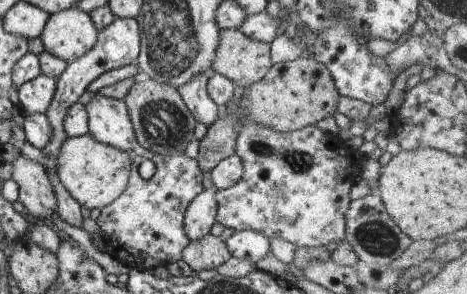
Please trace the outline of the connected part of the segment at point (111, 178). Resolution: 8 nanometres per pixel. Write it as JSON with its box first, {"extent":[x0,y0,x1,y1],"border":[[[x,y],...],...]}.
{"extent":[57,133,132,209],"border":[[[90,133],[68,138],[57,157],[57,174],[70,195],[88,209],[102,209],[111,204],[128,185],[132,158],[123,149],[102,143]]]}

